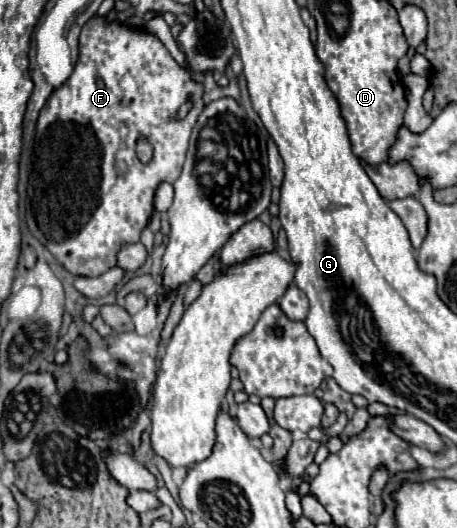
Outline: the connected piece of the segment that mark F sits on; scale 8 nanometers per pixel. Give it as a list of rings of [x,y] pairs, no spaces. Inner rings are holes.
[[[93,16],[93,20],[89,20],[89,24],[85,24],[85,28],[81,30],[79,36],[79,60],[75,64],[73,74],[67,78],[67,82],[53,90],[53,94],[49,96],[47,104],[43,106],[39,120],[37,120],[37,134],[35,134],[35,148],[27,146],[21,158],[21,164],[27,166],[27,176],[29,176],[29,186],[27,186],[27,222],[31,226],[31,232],[35,232],[35,238],[39,238],[39,242],[65,266],[65,270],[69,270],[75,276],[99,276],[103,272],[107,272],[109,268],[113,268],[115,256],[121,250],[121,246],[137,242],[141,230],[147,226],[151,214],[153,214],[153,198],[155,198],[155,190],[161,182],[175,182],[177,176],[181,174],[181,166],[185,162],[185,154],[187,154],[187,142],[189,142],[189,134],[193,130],[193,124],[197,122],[197,116],[203,110],[203,86],[197,84],[191,74],[181,68],[171,54],[167,52],[167,48],[159,42],[159,38],[147,34],[143,28],[129,28],[123,24],[107,24],[105,18]],[[191,102],[191,110],[183,120],[173,120],[173,116],[177,114],[177,110],[181,108],[181,104]],[[139,136],[145,136],[151,146],[153,146],[153,158],[149,164],[141,164],[141,160],[135,154],[135,142]]]

